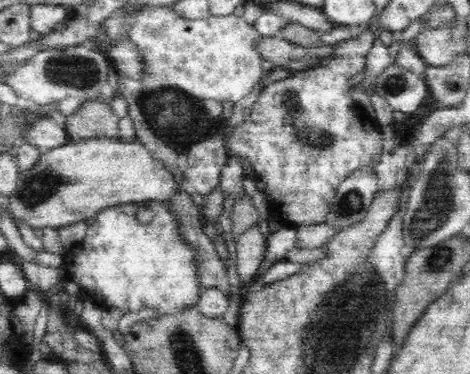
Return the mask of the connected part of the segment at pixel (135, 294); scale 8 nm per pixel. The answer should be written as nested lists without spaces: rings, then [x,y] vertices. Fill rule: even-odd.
[[[145,200],[142,204],[118,203],[101,208],[81,221],[84,223],[84,236],[63,252],[64,268],[67,268],[64,276],[78,284],[79,292],[85,299],[118,315],[152,312],[152,318],[160,320],[176,316],[192,306],[198,307],[198,300],[205,289],[200,281],[200,249],[194,241],[188,241],[184,218],[180,209],[161,200]],[[141,206],[154,210],[152,224],[142,225],[136,220],[136,211]]]

